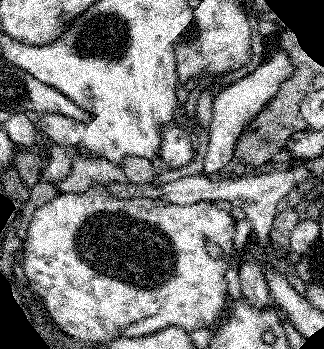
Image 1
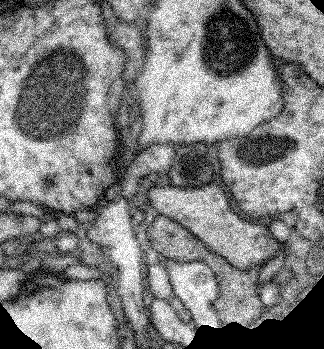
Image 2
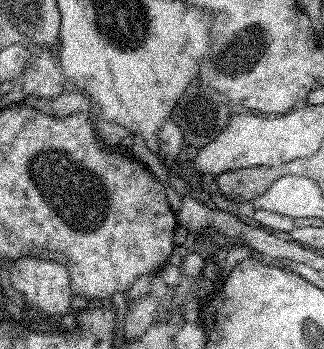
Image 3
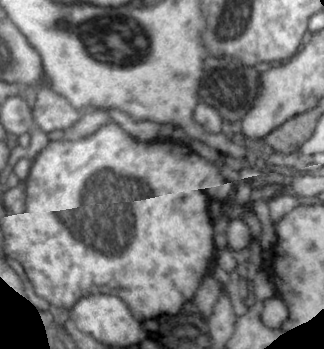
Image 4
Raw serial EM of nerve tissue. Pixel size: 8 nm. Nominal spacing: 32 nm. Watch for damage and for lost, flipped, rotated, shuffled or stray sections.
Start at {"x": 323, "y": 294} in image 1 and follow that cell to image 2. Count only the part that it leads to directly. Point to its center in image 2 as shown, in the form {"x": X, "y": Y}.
{"x": 4, "y": 284}

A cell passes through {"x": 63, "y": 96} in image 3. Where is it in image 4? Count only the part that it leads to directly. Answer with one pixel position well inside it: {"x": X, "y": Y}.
{"x": 92, "y": 121}

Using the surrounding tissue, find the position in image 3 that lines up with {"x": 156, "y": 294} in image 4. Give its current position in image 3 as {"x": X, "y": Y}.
{"x": 97, "y": 277}

